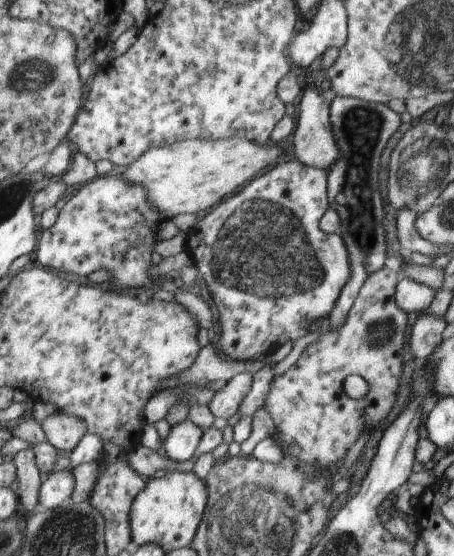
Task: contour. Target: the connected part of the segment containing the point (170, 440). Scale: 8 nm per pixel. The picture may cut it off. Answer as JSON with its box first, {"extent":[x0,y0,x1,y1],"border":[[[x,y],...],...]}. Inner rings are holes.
{"extent":[162,418,204,462],"border":[[[188,418],[171,426],[169,436],[162,442],[162,451],[171,460],[183,462],[195,454],[204,431]]]}

